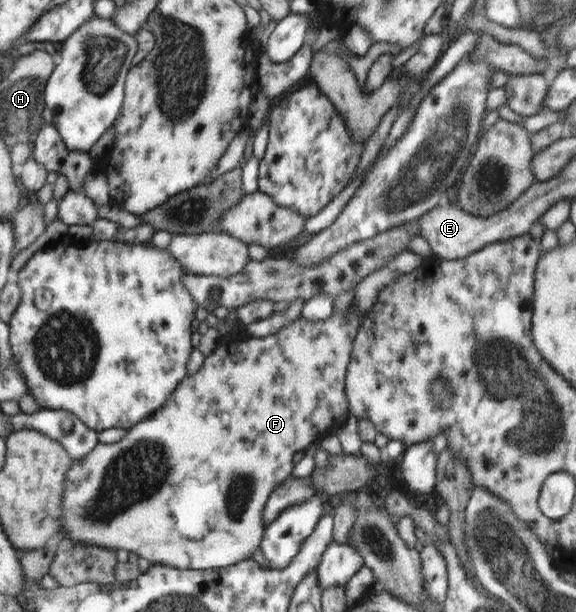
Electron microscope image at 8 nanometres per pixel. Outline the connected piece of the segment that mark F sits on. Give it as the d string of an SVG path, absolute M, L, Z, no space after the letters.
M345 309L343 313L332 313L325 320L307 320L299 316L290 323L283 325L275 334L266 337L250 339L237 345L237 353L229 353L225 345L216 345L215 349L204 357L201 368L194 374L186 376L168 396L164 405L157 407L141 422L131 426L125 436L116 443L100 443L87 456L74 460L73 466L65 478L65 495L61 502L61 527L63 538L73 537L77 543L85 545L97 545L117 551L131 551L138 557L143 557L151 563L169 565L169 567L181 567L185 570L209 569L209 567L227 567L247 558L251 558L251 551L259 545L263 527L261 527L261 512L263 503L267 501L269 493L276 485L279 485L287 475L291 473L291 461L293 453L303 451L309 447L309 443L323 433L325 429L339 423L348 407L343 393L343 375L350 364L350 353L356 330L360 326L360 319L352 309Z

